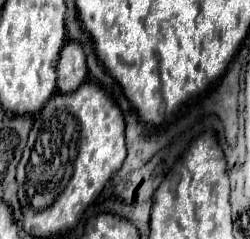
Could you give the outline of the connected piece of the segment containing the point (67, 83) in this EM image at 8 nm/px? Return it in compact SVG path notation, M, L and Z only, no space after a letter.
M68 41L60 51L58 61L58 89L60 93L72 93L80 83L84 83L88 69L86 69L86 53L80 43Z

